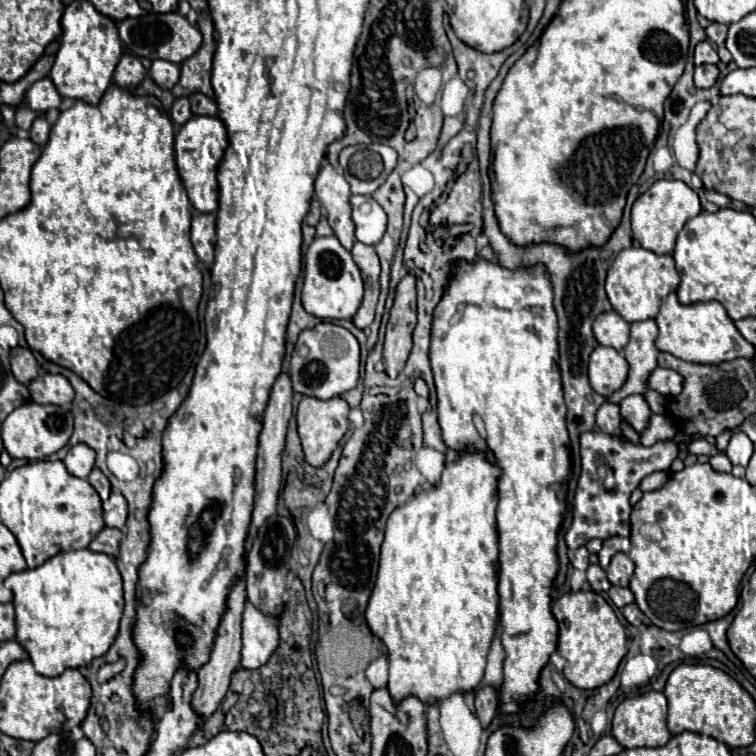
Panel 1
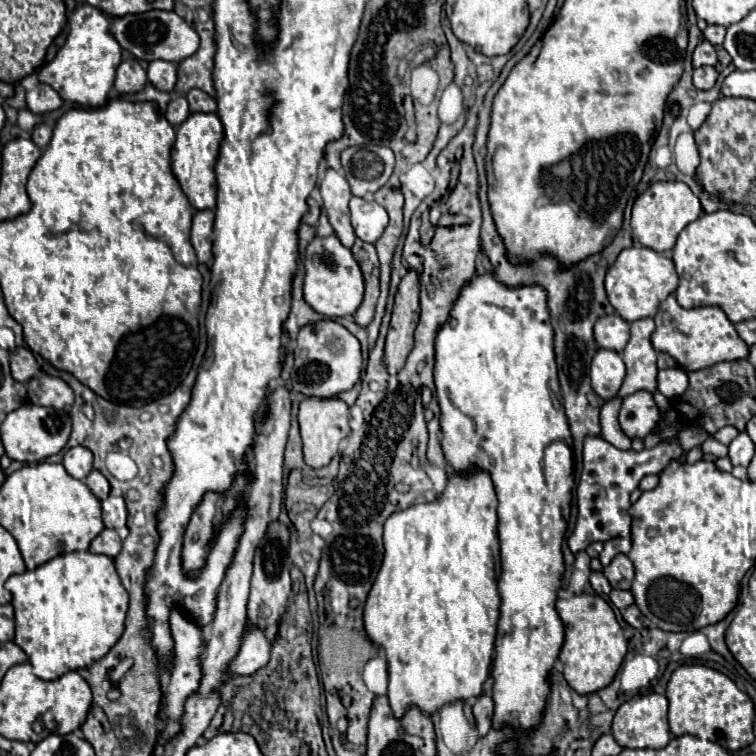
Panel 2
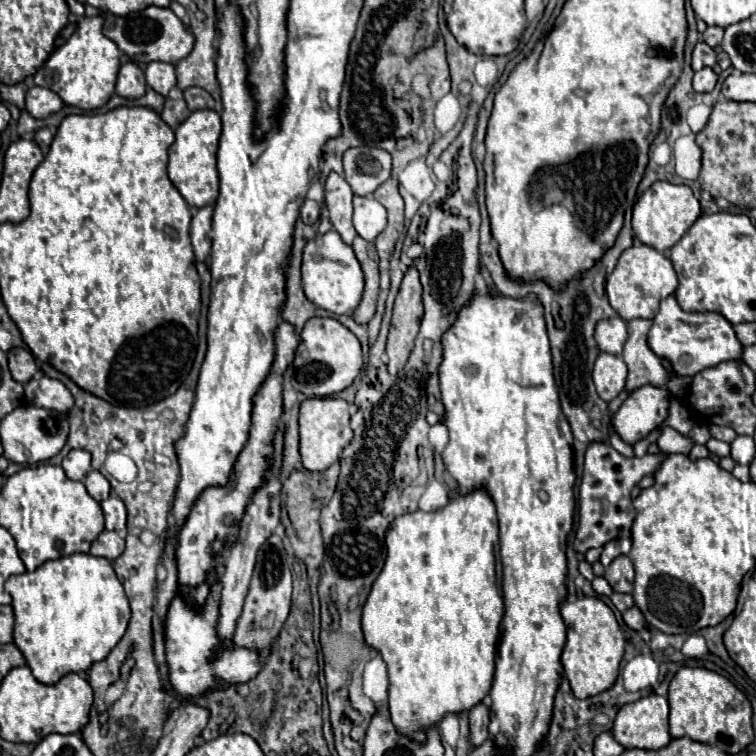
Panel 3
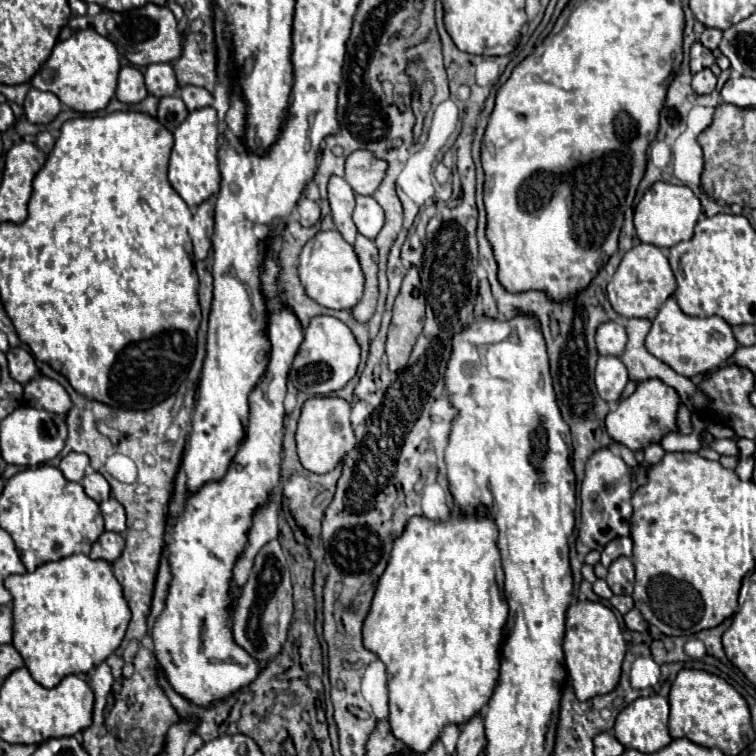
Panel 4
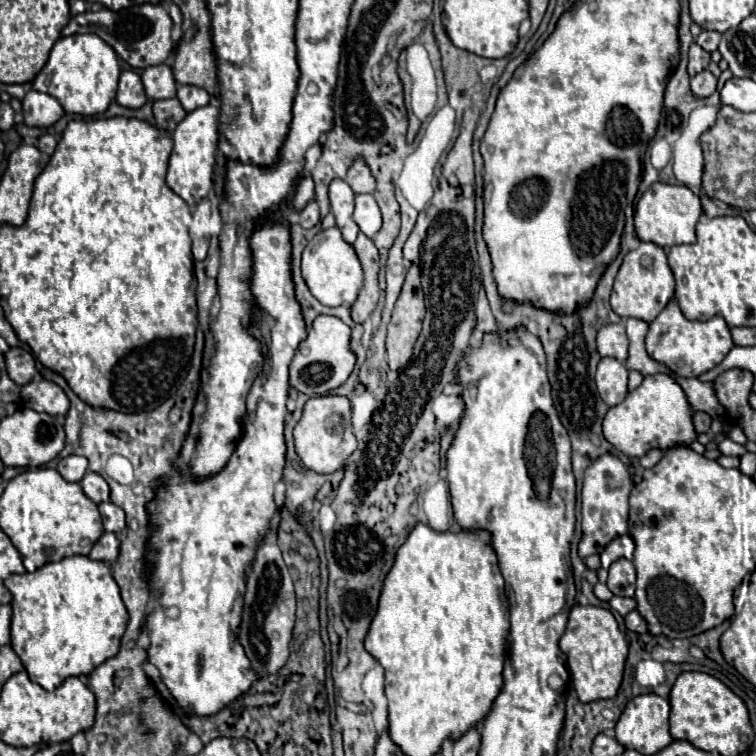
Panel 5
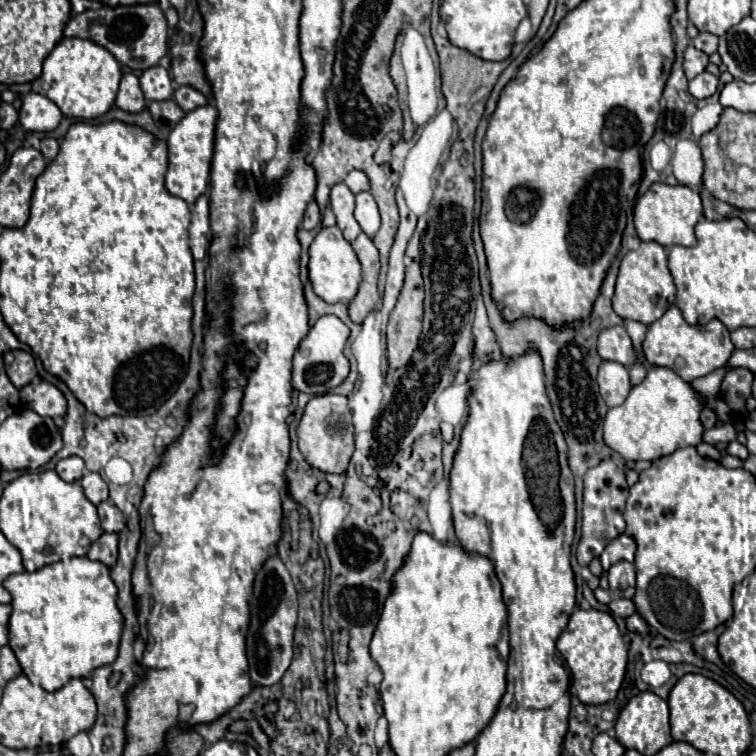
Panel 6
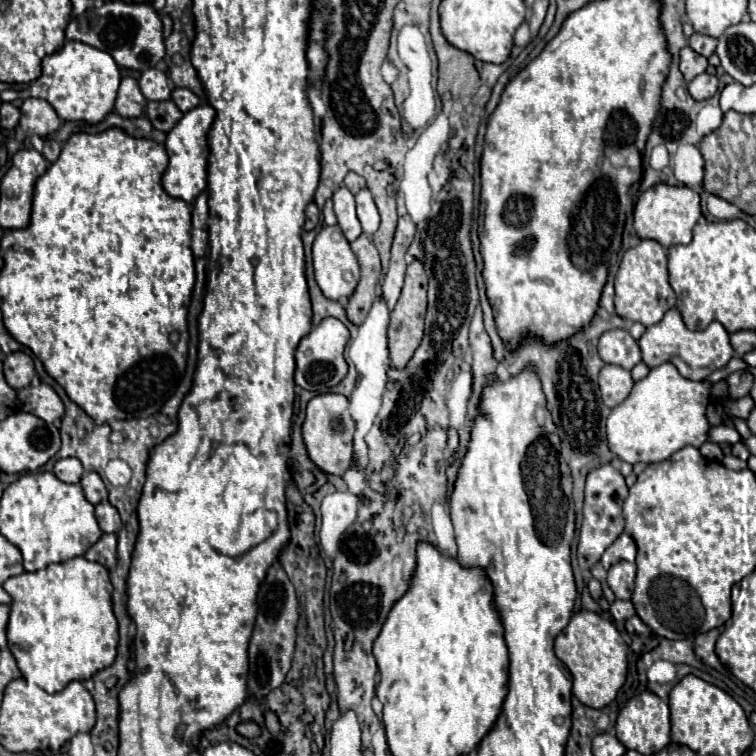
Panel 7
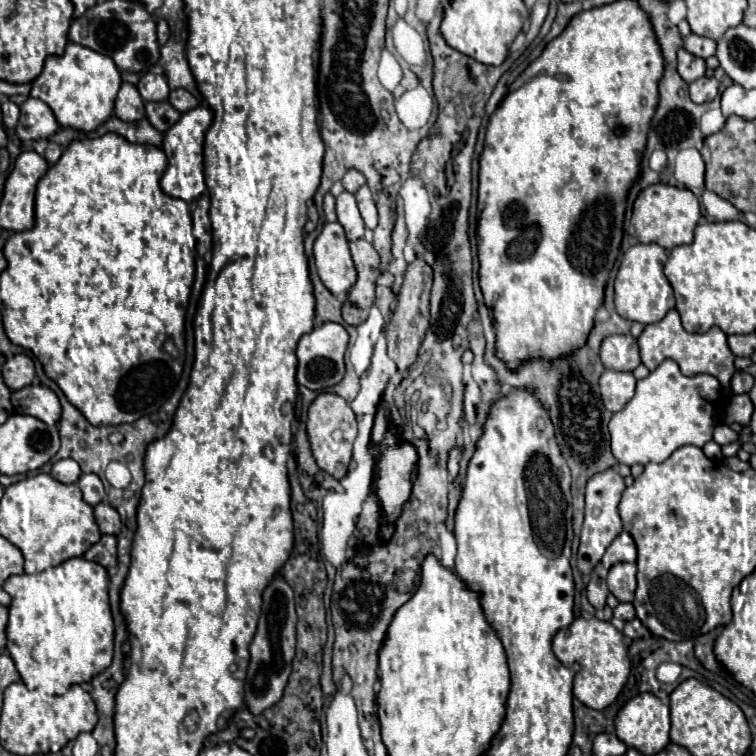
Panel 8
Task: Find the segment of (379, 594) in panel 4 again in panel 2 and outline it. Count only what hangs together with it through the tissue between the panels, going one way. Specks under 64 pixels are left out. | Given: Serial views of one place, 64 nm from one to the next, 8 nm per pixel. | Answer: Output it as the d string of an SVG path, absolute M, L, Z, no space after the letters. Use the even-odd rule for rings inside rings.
M486 472L468 476L468 478L460 478L458 474L452 474L444 494L438 500L434 500L430 504L414 504L408 510L392 514L384 524L384 560L382 560L382 568L372 584L372 590L368 594L366 606L364 606L364 630L366 630L366 636L374 644L382 646L386 652L388 676L390 676L388 700L390 700L390 708L392 708L392 714L396 716L396 720L400 720L400 716L404 716L404 712L408 712L408 708L412 708L412 704L416 704L416 708L420 708L422 712L428 712L428 716L432 716L440 708L444 708L444 704L452 704L452 700L468 702L482 694L482 686L484 686L486 678L490 676L496 626L498 626L498 618L500 618L500 594L498 594L498 570L496 570L500 548L498 548L498 528L496 528L498 526L496 506L498 506L498 502L496 502L494 486Z

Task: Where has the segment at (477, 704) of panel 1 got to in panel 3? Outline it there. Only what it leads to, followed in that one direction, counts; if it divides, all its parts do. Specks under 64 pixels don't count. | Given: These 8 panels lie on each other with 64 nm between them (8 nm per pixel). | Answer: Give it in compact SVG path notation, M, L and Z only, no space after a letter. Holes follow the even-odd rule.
M484 702L470 710L468 726L470 726L470 744L472 744L472 748L482 746L488 740L488 706Z

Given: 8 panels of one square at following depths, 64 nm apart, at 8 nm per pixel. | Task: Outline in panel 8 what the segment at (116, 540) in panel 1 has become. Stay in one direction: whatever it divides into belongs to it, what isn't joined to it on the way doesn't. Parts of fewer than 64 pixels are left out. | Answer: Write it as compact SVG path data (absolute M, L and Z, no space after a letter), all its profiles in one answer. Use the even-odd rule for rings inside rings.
M104 534L104 536L100 538L100 542L94 544L94 546L84 554L84 558L90 560L90 562L100 564L100 566L104 566L104 568L116 566L116 564L118 564L118 562L116 562L116 536Z

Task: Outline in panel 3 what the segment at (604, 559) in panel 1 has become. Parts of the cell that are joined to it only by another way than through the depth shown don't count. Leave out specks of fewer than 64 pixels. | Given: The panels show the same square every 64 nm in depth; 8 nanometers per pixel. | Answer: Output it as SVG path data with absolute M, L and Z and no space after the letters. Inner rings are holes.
M618 538L618 540L612 540L612 542L608 542L606 546L604 546L604 550L602 550L602 556L600 556L600 562L604 564L604 566L608 566L616 556L622 556L622 554L628 554L630 552L630 546L632 546L632 542L630 542L630 538Z

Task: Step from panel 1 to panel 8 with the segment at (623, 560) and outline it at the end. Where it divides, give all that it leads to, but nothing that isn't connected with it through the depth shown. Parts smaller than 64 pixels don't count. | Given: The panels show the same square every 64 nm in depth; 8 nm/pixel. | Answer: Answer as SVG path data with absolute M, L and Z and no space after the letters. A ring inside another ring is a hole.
M614 564L608 572L606 584L618 602L632 602L636 590L636 564Z

